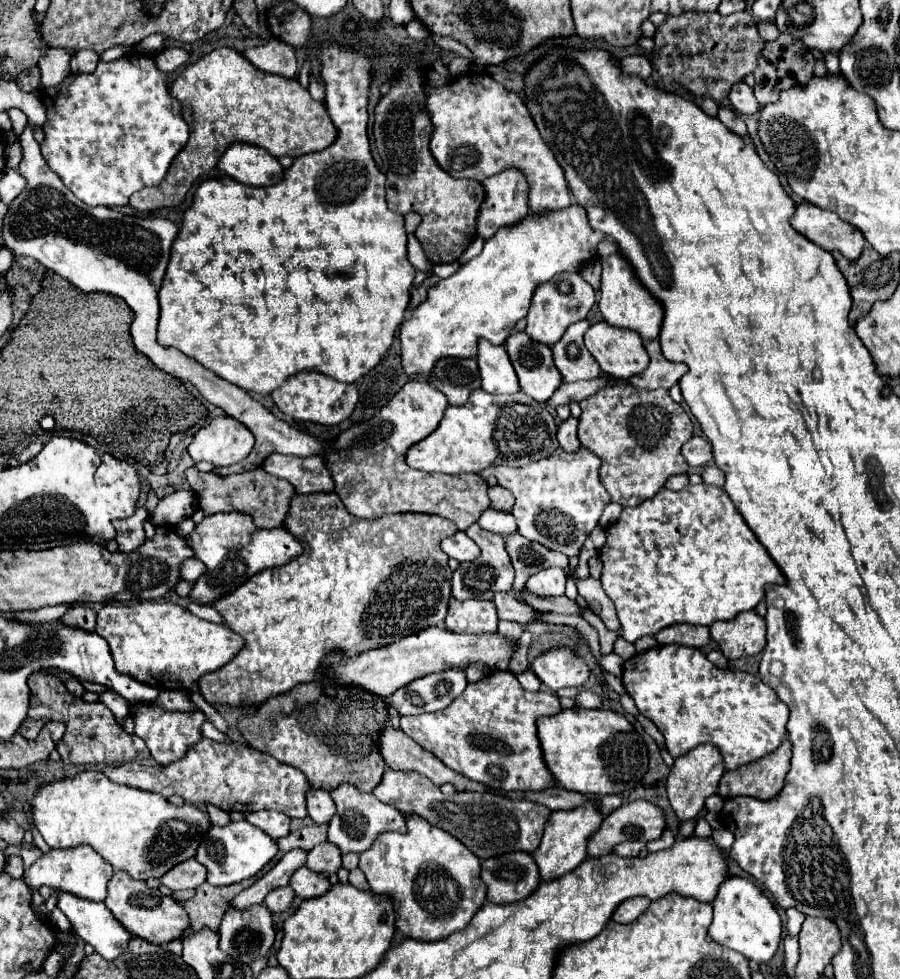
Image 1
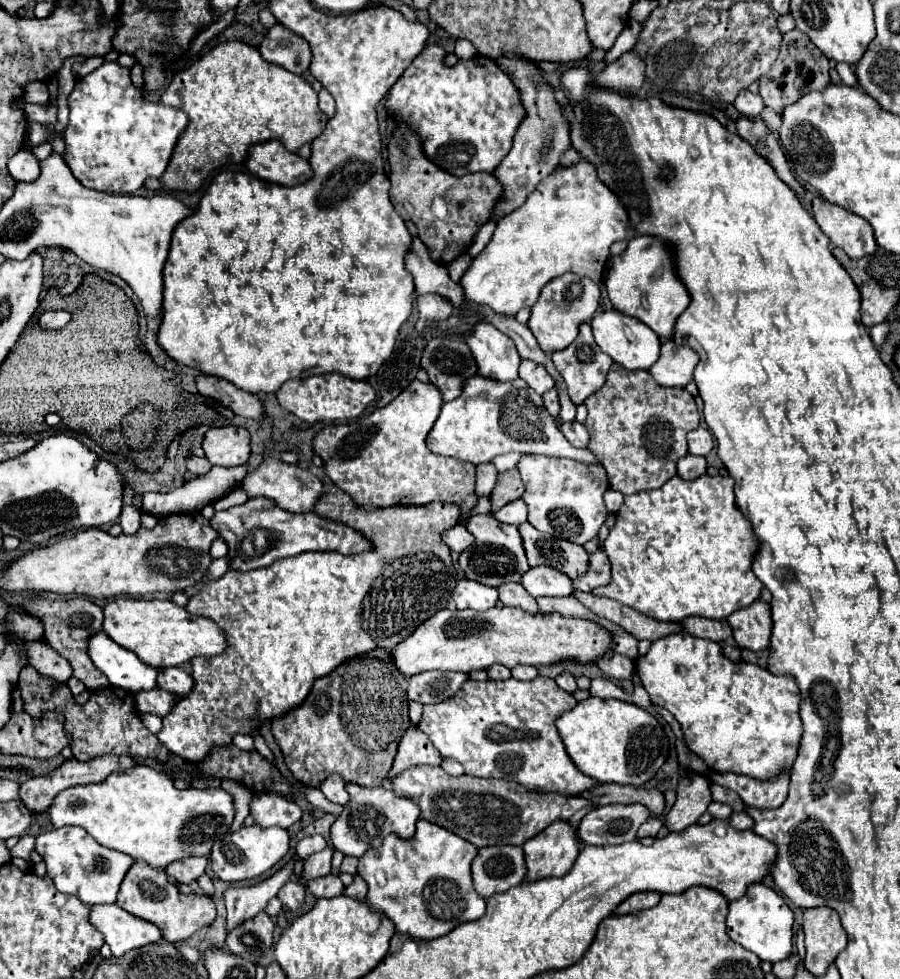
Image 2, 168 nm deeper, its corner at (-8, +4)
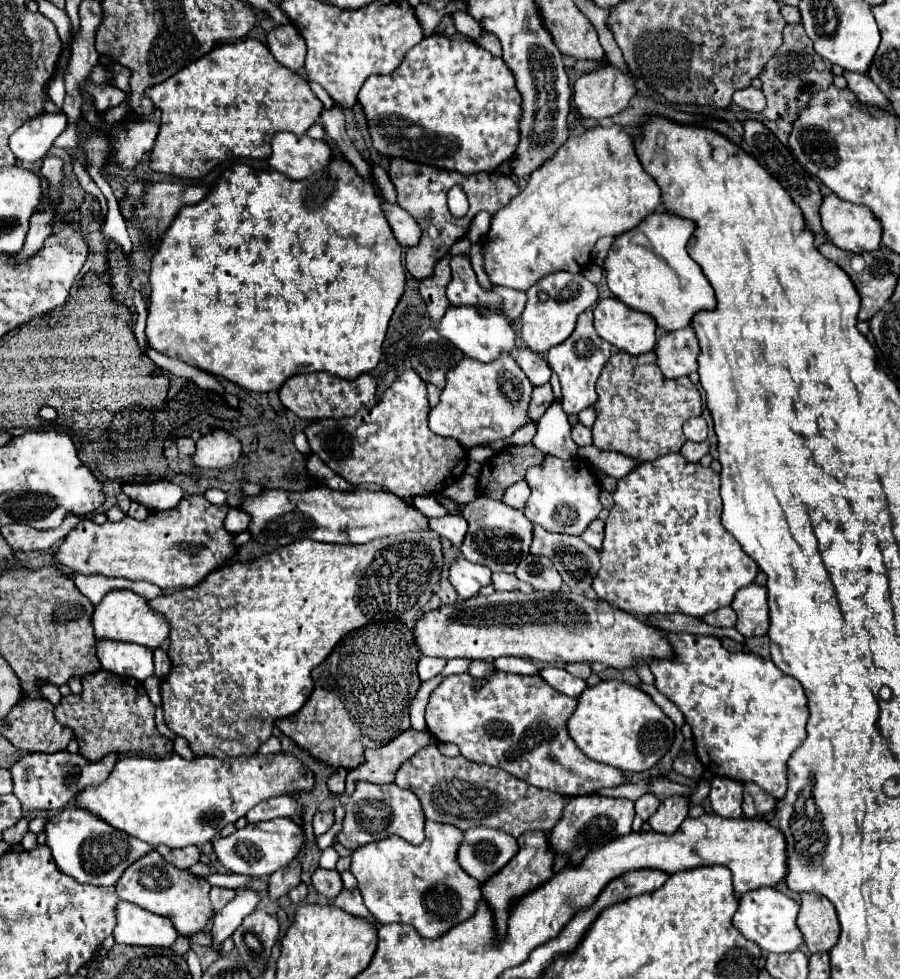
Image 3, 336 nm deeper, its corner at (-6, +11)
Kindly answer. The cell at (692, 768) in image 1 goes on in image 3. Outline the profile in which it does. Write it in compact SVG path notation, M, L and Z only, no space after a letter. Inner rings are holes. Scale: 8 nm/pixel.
M669 797L651 817L651 827L659 833L675 833L689 813L689 797Z

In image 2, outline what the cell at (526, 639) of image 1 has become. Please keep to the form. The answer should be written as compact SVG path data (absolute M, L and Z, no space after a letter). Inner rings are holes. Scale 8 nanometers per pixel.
M519 582L517 584L501 584L501 588L497 588L497 590L499 590L499 600L505 606L519 606L531 614L535 614L539 610L535 598L531 594L527 594L527 590Z

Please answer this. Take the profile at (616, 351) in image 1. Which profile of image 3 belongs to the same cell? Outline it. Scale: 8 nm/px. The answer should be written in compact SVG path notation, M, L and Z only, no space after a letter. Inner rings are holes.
M615 297L601 299L593 309L595 331L607 343L615 345L619 351L629 355L641 355L653 351L655 339L655 321Z

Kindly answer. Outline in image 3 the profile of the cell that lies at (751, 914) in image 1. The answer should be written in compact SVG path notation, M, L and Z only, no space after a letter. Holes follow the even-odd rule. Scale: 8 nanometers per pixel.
M761 887L739 897L739 909L733 917L733 925L745 939L757 943L765 953L789 953L803 943L803 937L795 923L797 913L799 905L791 897L779 893L773 887Z

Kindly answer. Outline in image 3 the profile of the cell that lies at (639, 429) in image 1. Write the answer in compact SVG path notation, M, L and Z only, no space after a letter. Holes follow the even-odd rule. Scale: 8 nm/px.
M615 351L601 371L597 381L597 403L593 405L597 419L593 425L593 443L599 449L617 451L637 461L637 465L655 461L669 453L679 453L681 445L687 441L683 437L683 423L689 417L701 415L701 395L689 379L665 379L655 363L655 353L645 353L643 357L631 357L623 351Z

